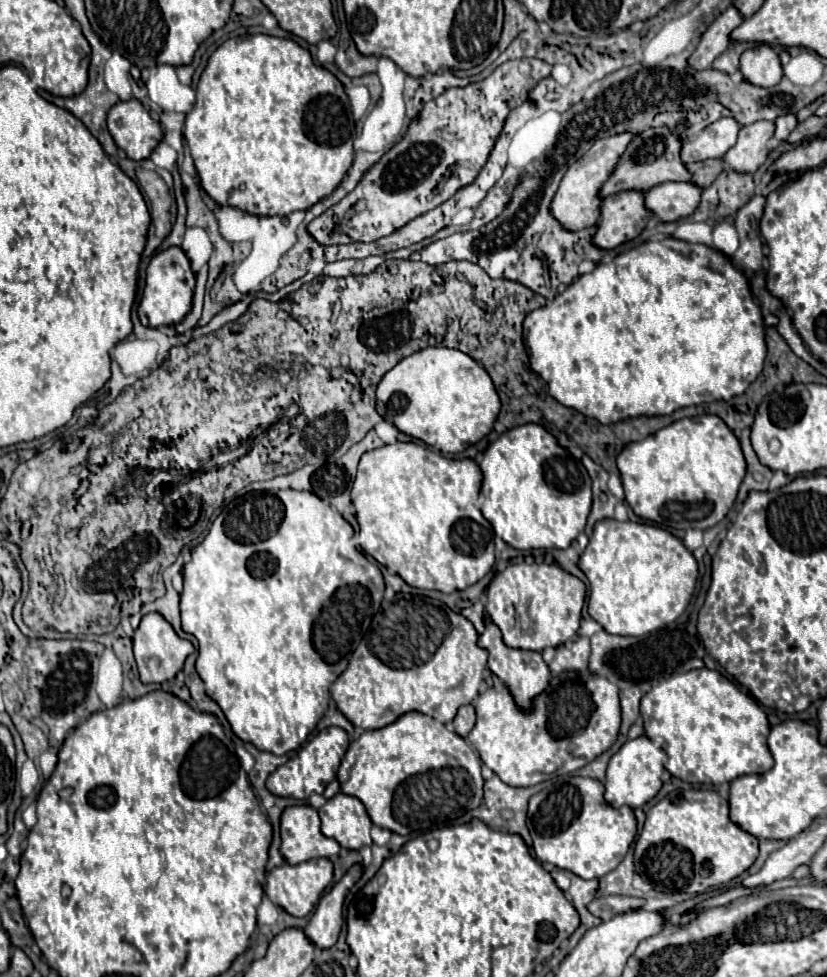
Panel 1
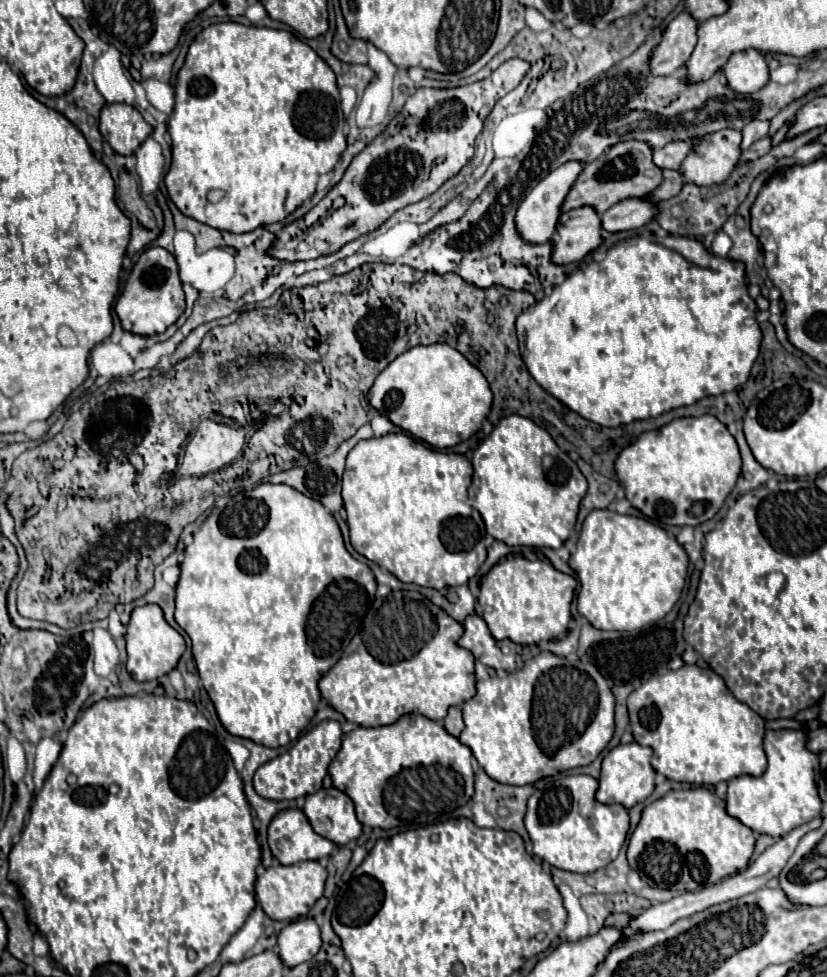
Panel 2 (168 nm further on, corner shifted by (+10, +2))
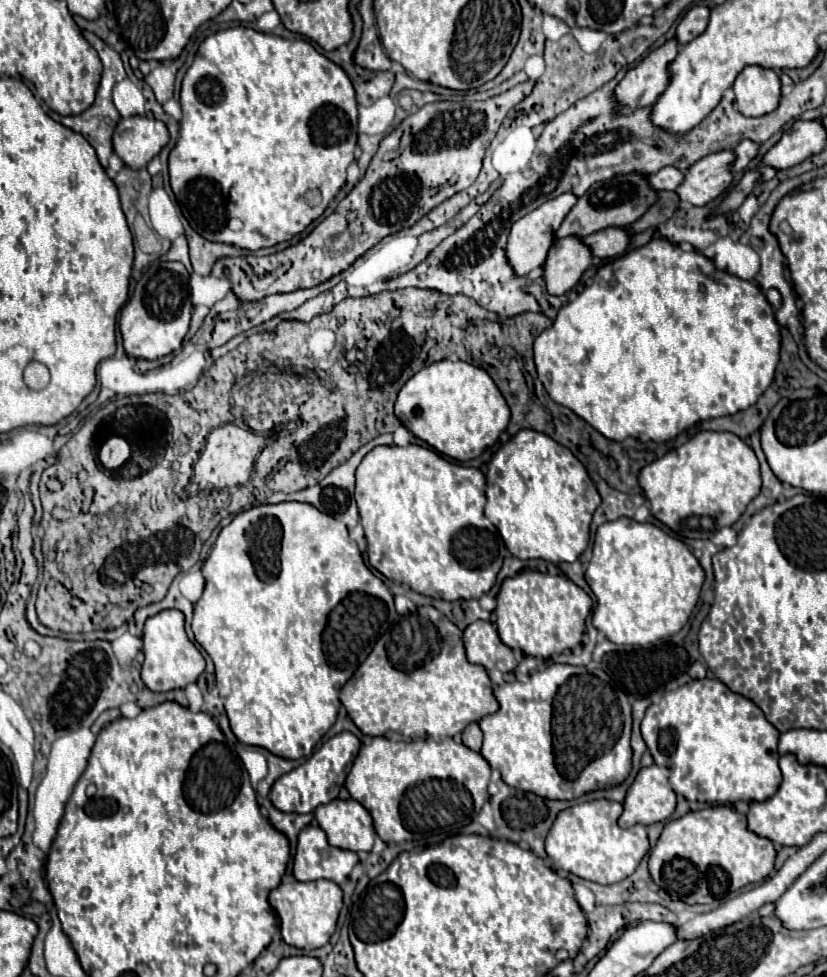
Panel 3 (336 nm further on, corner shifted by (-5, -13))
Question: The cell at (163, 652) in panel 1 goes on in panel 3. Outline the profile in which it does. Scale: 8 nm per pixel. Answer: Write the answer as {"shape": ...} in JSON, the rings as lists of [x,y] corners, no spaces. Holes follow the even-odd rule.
{"shape":[[[175,609],[161,611],[159,615],[145,621],[145,633],[143,633],[145,661],[141,669],[141,679],[151,691],[185,689],[189,683],[195,683],[205,669],[205,659],[199,653],[199,649],[189,641],[183,623],[185,623],[183,613]]]}

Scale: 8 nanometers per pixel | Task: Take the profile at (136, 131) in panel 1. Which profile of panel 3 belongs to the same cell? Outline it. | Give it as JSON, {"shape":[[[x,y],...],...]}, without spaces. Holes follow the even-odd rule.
{"shape":[[[141,115],[121,119],[113,133],[113,149],[131,169],[147,167],[147,163],[161,153],[169,143],[169,131],[163,121]]]}

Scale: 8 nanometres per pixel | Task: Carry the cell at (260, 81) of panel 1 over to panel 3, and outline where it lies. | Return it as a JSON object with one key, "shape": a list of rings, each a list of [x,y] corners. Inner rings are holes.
{"shape":[[[233,27],[219,31],[211,37],[207,37],[189,71],[185,73],[183,85],[181,85],[181,107],[183,107],[183,119],[181,119],[181,133],[175,149],[169,155],[169,177],[171,177],[171,189],[177,197],[177,203],[189,221],[189,225],[207,241],[237,245],[249,251],[261,249],[261,247],[273,247],[281,241],[289,241],[309,223],[313,223],[317,217],[323,215],[331,199],[339,193],[339,189],[345,183],[345,171],[355,161],[355,147],[357,147],[357,101],[355,101],[355,89],[345,75],[341,67],[337,67],[333,61],[323,57],[315,51],[315,47],[303,39],[283,39],[277,35],[259,33],[249,27]],[[229,219],[241,219],[243,227],[241,231],[229,229]]]}

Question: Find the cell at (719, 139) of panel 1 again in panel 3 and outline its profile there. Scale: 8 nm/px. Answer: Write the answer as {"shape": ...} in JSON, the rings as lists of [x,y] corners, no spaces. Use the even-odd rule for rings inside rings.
{"shape":[[[663,167],[661,171],[653,173],[649,179],[651,179],[651,185],[653,185],[657,191],[665,191],[665,189],[673,191],[673,189],[677,189],[677,187],[683,183],[685,175],[683,175],[683,171],[679,171],[677,167]]]}

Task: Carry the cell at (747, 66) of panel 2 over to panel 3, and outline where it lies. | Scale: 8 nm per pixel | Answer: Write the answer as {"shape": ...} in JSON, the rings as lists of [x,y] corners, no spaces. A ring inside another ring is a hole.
{"shape":[[[749,65],[737,75],[733,91],[737,109],[747,117],[759,117],[777,109],[781,81],[773,69]]]}

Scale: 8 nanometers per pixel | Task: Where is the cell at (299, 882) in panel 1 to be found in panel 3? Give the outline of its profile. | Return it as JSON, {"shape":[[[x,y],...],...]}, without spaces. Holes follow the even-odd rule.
{"shape":[[[319,879],[309,883],[291,881],[291,883],[281,883],[275,891],[271,891],[269,903],[281,919],[281,935],[285,943],[301,949],[315,949],[325,945],[335,931],[337,917],[343,905],[343,891],[335,881],[329,879]]]}

